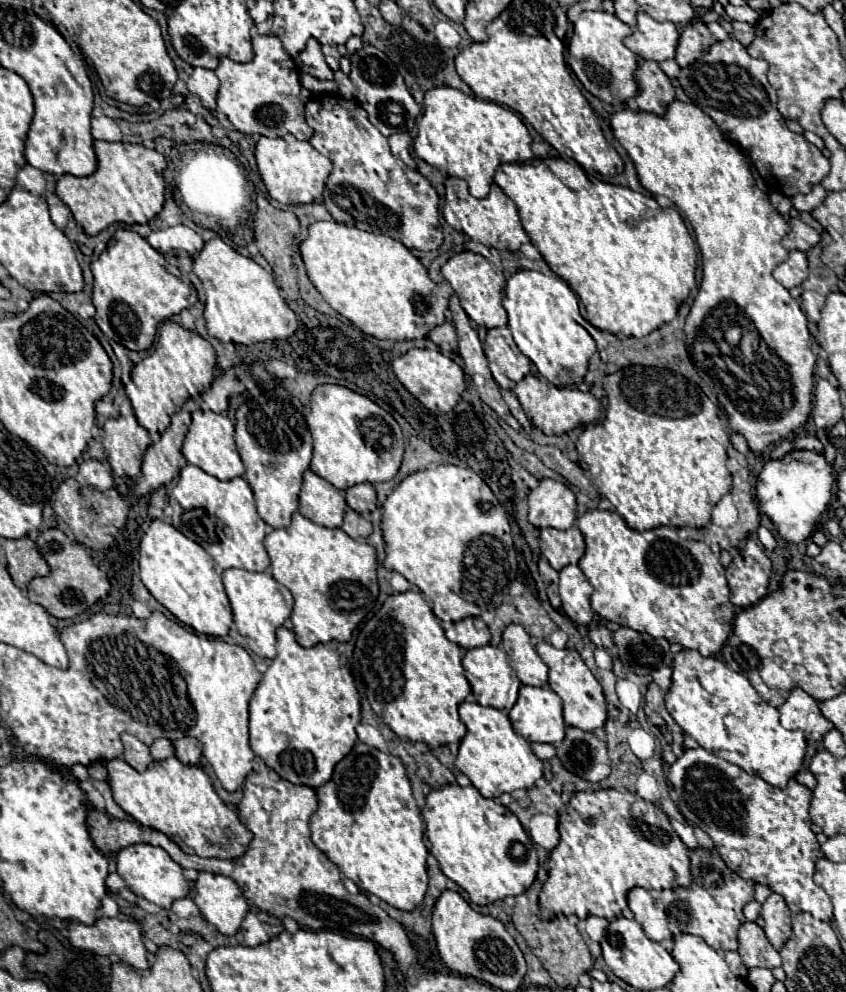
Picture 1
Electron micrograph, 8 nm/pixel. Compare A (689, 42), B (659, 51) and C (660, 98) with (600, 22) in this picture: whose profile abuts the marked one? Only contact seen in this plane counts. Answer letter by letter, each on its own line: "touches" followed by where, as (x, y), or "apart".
A: apart
B: touches (629, 48)
C: touches (636, 79)

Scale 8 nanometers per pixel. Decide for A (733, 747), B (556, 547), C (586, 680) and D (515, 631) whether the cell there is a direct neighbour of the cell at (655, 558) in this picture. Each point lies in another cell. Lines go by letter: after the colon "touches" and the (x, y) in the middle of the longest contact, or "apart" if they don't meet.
A: touches (700, 652)
B: touches (583, 540)
C: apart
D: apart

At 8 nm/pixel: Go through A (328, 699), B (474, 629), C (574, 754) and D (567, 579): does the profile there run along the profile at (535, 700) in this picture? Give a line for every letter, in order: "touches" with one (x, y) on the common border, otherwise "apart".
A: apart
B: apart
C: touches (563, 737)
D: apart

